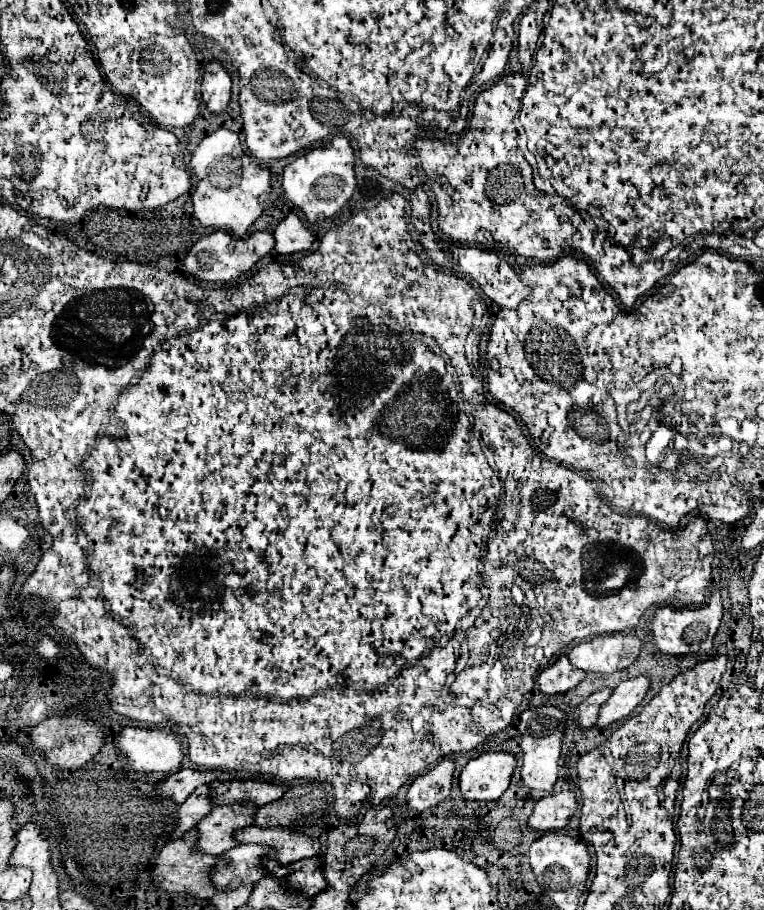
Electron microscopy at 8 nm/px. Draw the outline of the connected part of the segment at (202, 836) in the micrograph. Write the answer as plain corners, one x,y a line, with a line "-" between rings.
215,806
201,822
195,826
197,828
197,852
205,854
223,854
225,850
233,848
235,842
231,840
231,834
239,826
249,826
251,816
255,814
257,808
251,810
227,810
227,806

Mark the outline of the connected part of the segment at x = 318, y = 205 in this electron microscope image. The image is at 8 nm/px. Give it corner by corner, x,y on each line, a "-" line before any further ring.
335,136
335,140
315,146
309,152
297,156
283,170
283,190
285,198
301,208
307,222
315,224
331,218
355,192
353,174
353,148
345,136

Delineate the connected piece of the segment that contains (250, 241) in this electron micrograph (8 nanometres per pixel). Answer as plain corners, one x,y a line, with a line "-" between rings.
217,230
193,244
193,248
183,258
183,268
197,280
227,284
227,282
235,282
241,274
245,274
257,260
261,260
267,252
271,252
271,248
273,248
273,236
267,232
255,232
253,236
241,240
241,238
233,238
223,230

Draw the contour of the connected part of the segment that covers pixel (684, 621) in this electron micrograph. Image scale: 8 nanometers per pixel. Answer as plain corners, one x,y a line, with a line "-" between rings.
714,590
711,594
711,600
701,606
685,606
685,608
673,608
673,606
659,606
655,608
653,614
653,644
657,650
663,654
691,654
691,652
707,652
711,650
713,636
721,624
723,608
721,608
721,596
719,591

